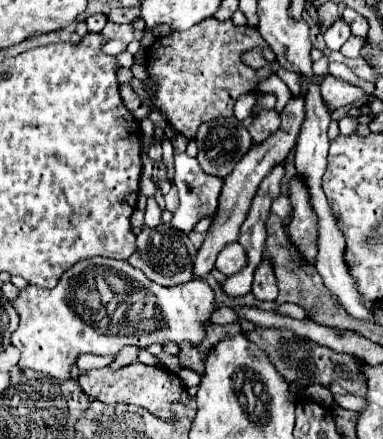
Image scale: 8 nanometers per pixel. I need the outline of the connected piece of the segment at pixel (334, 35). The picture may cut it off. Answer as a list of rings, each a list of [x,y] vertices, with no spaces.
[[[340,18],[340,20],[336,20],[334,24],[332,24],[332,28],[324,34],[324,40],[326,46],[332,51],[339,51],[342,47],[342,44],[350,38],[350,24],[344,20],[344,18]]]

